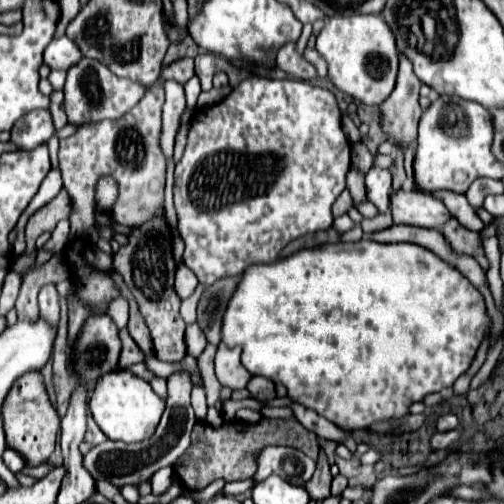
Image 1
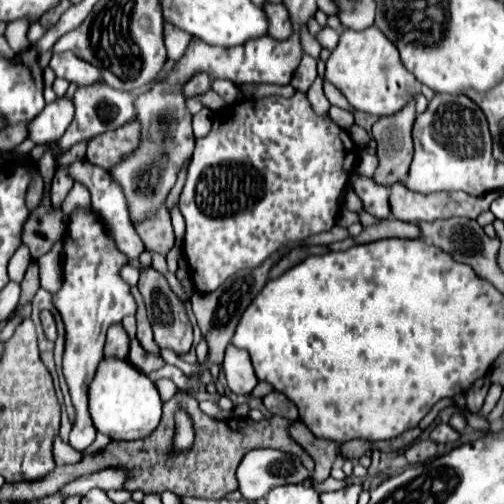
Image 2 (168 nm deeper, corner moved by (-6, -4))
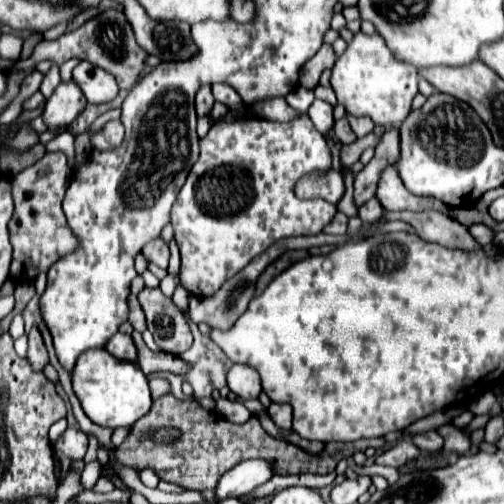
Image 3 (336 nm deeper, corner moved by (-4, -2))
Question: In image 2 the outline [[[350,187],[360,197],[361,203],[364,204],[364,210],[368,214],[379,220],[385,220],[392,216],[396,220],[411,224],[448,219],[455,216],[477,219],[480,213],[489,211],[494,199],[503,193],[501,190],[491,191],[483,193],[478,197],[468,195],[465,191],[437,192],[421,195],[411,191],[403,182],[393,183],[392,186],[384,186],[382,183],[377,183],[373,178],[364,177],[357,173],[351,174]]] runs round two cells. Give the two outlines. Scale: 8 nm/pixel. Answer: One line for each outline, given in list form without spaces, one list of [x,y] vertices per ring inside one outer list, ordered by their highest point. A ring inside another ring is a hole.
[[[351,174],[350,187],[360,197],[364,210],[379,220],[391,217],[389,203],[390,186],[377,183],[375,179]]]
[[[403,182],[393,183],[390,186],[389,203],[391,216],[402,222],[419,224],[423,222],[431,222],[439,219],[448,219],[452,217],[461,217],[467,219],[477,219],[480,213],[489,211],[494,199],[500,196],[503,191],[491,191],[483,193],[478,197],[468,195],[465,191],[437,192],[421,195],[411,191]]]

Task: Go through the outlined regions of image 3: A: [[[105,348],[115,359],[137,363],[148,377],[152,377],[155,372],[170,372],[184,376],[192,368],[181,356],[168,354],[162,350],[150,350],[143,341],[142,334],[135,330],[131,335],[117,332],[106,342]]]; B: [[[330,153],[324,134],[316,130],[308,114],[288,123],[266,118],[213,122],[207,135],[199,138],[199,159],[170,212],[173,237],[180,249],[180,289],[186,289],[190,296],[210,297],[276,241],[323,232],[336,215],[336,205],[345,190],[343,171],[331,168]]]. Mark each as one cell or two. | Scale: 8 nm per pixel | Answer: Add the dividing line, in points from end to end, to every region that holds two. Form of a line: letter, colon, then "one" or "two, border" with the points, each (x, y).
A: two, border (131, 335), (137, 351), (137, 362)
B: two, border (330, 168), (306, 173), (293, 186), (293, 190), (301, 198), (321, 198), (335, 205)

